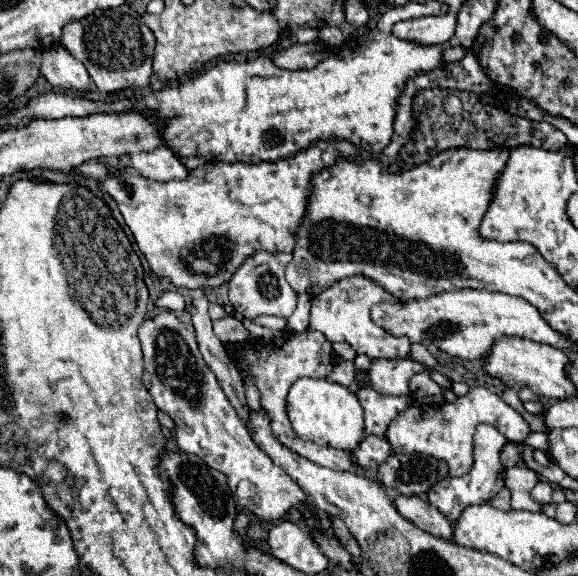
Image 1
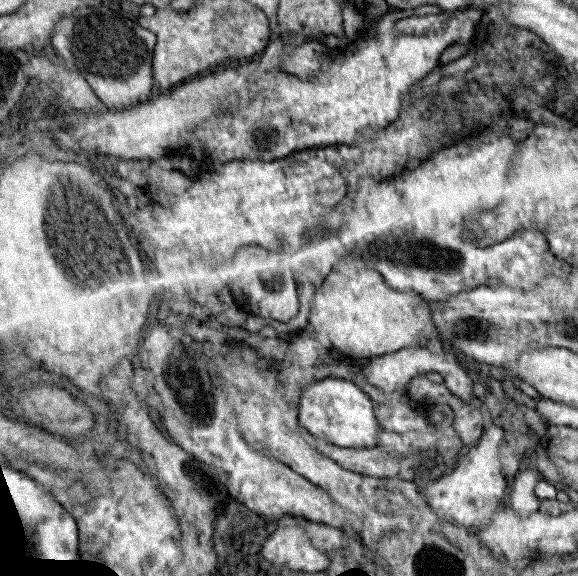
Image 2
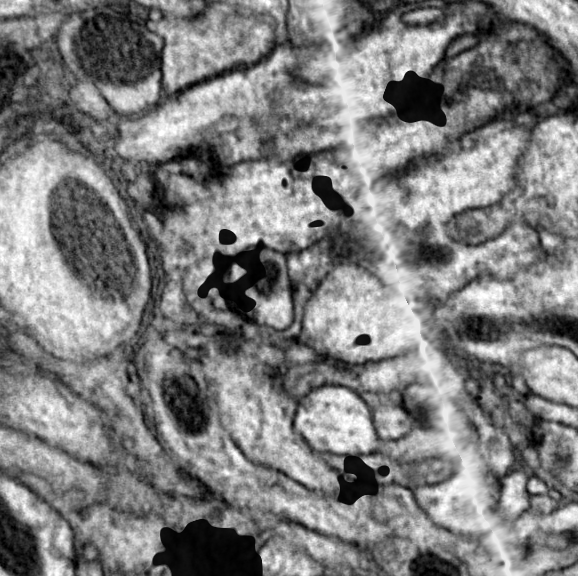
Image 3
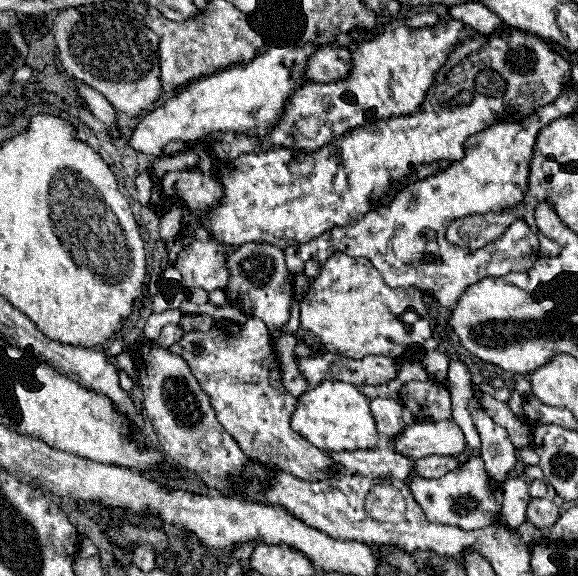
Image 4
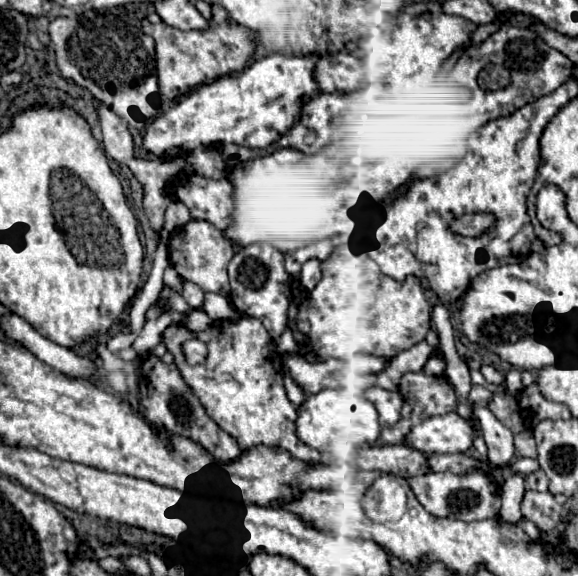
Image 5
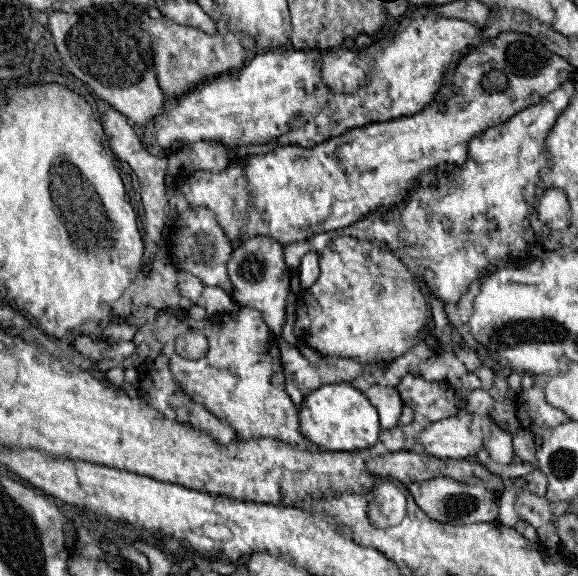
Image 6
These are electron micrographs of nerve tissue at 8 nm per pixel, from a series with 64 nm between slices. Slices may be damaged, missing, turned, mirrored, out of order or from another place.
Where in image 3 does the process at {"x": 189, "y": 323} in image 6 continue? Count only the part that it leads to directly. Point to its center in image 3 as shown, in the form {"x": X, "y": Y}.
{"x": 257, "y": 413}

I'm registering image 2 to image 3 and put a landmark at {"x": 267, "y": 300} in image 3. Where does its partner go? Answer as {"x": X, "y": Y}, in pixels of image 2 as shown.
{"x": 271, "y": 293}

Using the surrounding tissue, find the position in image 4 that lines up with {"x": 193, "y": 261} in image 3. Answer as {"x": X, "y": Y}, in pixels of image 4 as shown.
{"x": 191, "y": 256}

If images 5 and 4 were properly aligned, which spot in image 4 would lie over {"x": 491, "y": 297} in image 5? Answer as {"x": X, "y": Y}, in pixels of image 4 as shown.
{"x": 491, "y": 302}

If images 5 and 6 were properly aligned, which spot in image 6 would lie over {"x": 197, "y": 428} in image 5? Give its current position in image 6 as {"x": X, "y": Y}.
{"x": 197, "y": 423}

